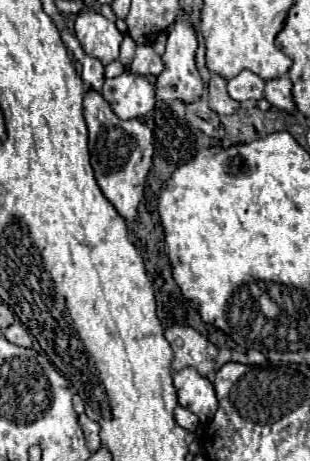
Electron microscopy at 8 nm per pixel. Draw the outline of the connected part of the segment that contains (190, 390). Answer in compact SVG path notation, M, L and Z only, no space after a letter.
M185 367L175 373L173 377L177 395L179 395L179 405L191 409L203 423L211 421L219 403L215 397L213 383L199 375L193 367Z

